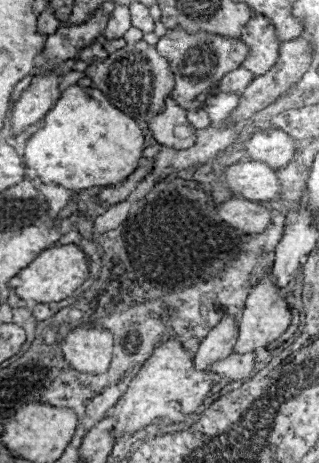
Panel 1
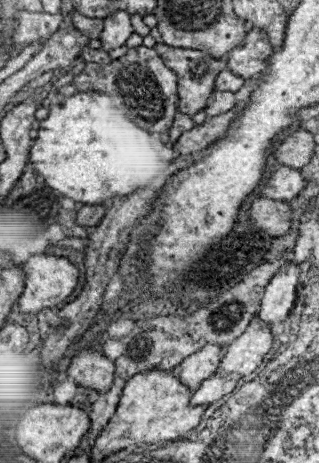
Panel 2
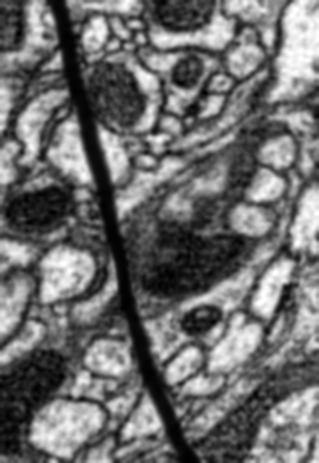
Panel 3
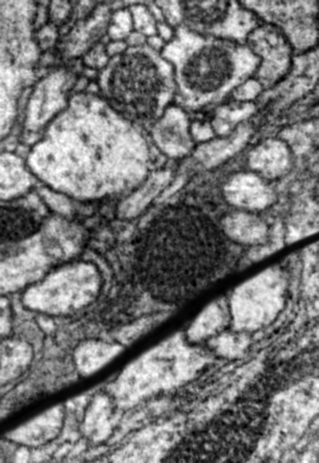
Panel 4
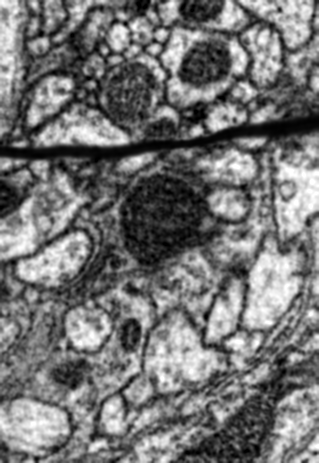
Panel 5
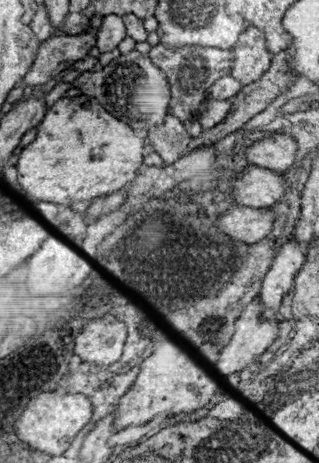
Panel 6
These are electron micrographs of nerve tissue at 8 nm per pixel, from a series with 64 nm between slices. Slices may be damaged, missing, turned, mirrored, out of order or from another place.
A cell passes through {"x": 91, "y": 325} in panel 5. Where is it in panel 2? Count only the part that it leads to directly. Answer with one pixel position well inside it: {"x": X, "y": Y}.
{"x": 91, "y": 370}

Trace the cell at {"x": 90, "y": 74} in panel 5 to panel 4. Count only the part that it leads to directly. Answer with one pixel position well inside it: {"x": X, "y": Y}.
{"x": 97, "y": 58}

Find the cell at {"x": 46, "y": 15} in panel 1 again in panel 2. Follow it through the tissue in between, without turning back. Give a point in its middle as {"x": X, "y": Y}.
{"x": 51, "y": 0}

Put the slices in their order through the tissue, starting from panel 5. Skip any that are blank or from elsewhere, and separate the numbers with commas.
5, 4, 1, 6, 3, 2

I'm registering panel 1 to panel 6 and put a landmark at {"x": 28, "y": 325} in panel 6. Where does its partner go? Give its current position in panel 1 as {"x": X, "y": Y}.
{"x": 20, "y": 334}

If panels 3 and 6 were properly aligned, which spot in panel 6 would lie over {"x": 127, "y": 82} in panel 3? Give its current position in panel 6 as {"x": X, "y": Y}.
{"x": 142, "y": 83}

